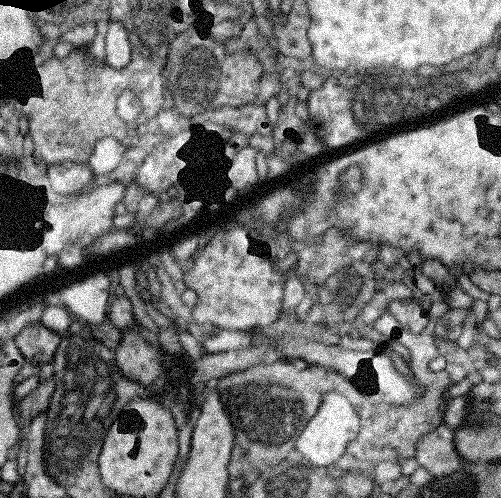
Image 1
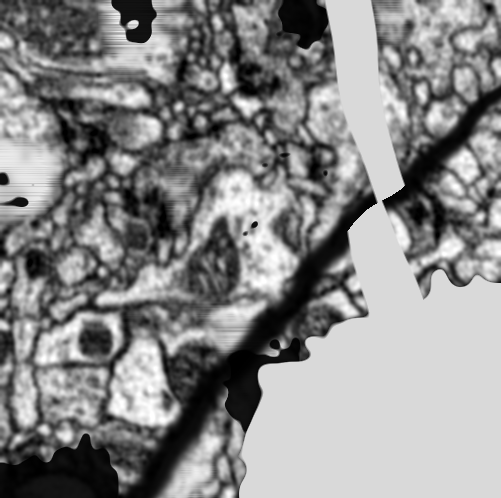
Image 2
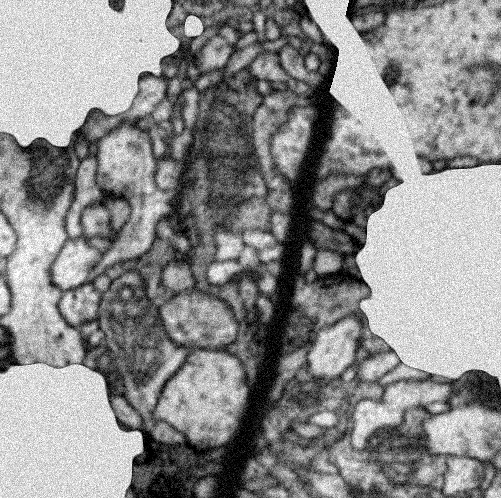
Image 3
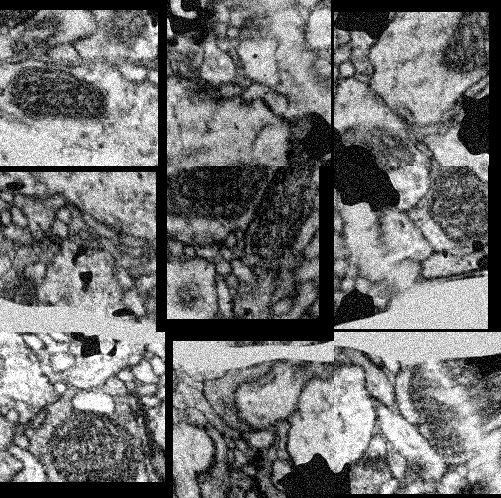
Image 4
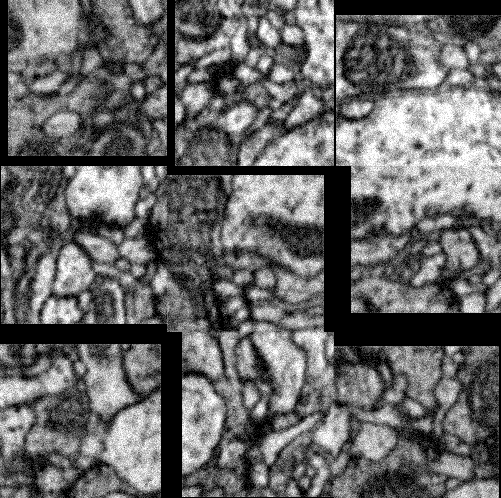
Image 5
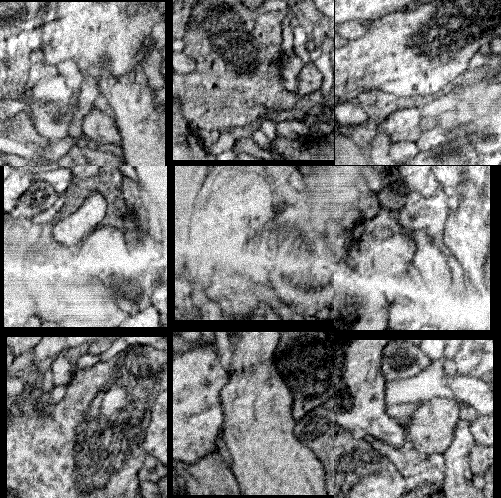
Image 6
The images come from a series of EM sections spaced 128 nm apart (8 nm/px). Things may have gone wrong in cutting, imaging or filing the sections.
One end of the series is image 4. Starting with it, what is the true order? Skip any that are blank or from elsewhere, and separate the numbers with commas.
4, 5, 3, 1, 2, 6

